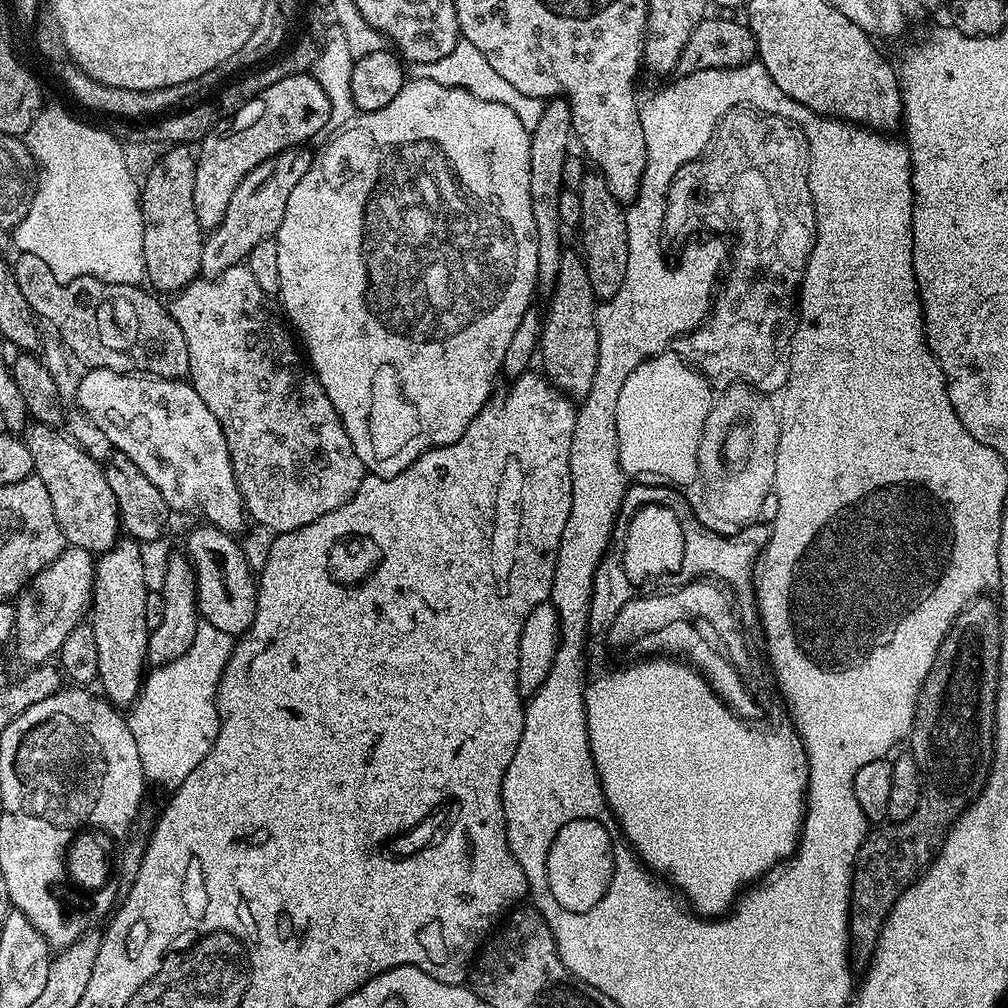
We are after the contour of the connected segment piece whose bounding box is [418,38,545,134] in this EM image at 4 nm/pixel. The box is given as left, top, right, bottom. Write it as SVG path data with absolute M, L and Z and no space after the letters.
M463 38L459 40L454 46L454 50L450 50L450 54L446 54L446 58L438 58L438 62L419 65L418 76L421 80L433 80L442 86L461 88L486 102L498 102L502 106L510 106L510 110L514 110L514 114L518 114L518 122L522 122L522 126L526 126L529 134L542 119L545 101L538 96L522 94L522 90L510 86L510 82L506 82L506 78L502 78L502 74L498 74L498 70L494 70L494 66L490 66L490 62L486 62L486 54L482 54L482 50L478 50L478 46L474 46L474 42L469 40Z

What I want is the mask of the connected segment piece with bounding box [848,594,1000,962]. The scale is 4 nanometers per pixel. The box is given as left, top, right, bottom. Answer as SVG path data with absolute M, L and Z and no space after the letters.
M985 594L977 596L975 600L970 601L966 607L958 614L958 618L952 620L950 630L946 634L946 638L942 638L942 646L938 646L938 654L934 658L934 662L930 666L930 674L926 674L926 682L922 686L922 690L918 694L918 702L916 703L916 713L912 719L912 731L910 733L910 751L916 765L920 767L920 797L918 798L918 810L914 810L914 814L910 814L910 818L906 818L900 824L891 822L885 823L877 830L869 831L865 836L862 846L856 855L856 865L852 867L852 898L848 906L848 935L850 937L850 948L856 956L863 962L871 961L872 951L876 948L876 943L880 937L882 926L886 922L886 918L890 914L890 910L894 906L894 902L898 902L898 898L911 886L920 873L924 871L932 862L932 857L940 850L940 845L944 842L944 837L948 834L948 829L961 814L968 808L968 805L976 799L984 784L988 781L988 771L992 769L992 739L996 736L996 691L998 690L998 678L1000 677L1000 610L997 601L991 595Z

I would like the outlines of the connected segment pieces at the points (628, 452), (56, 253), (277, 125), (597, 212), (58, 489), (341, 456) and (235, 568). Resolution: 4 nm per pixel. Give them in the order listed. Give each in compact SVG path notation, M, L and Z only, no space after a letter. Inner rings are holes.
M671 350L651 356L634 368L623 383L615 410L619 462L625 475L639 484L676 488L699 479L697 454L714 403L710 387L707 377Z
M58 106L43 107L34 122L24 135L24 141L31 150L32 159L36 161L37 177L33 187L31 204L22 222L16 224L12 230L16 250L37 255L45 262L51 279L59 284L68 284L78 277L94 277L104 282L114 282L115 285L141 285L145 281L145 256L142 238L145 237L144 219L142 218L140 204L140 184L135 180L128 160L121 144L108 132L82 122Z
M306 72L282 78L282 82L274 82L274 86L257 92L241 104L244 105L229 120L217 119L214 130L210 130L198 145L194 208L205 230L216 228L218 222L226 218L226 206L230 206L234 190L238 190L242 178L246 178L250 170L287 148L307 145L307 140L329 127L330 98L326 98L326 90L322 90L315 75Z
M599 170L585 171L578 191L582 202L582 218L578 225L579 247L582 249L586 274L590 274L590 286L597 301L603 302L614 298L614 294L618 294L618 289L622 287L622 281L626 279L626 208L618 198L614 198L610 186L606 184L606 178Z
M29 423L22 439L30 450L30 458L34 458L34 473L42 478L42 486L46 486L46 491L50 494L50 503L54 505L54 518L58 518L58 526L65 541L71 547L81 548L93 554L105 552L114 547L122 536L118 502L114 502L114 493L110 491L110 486L106 482L101 461L92 458L70 435L60 431L59 427L51 424Z
M247 263L230 266L230 270L226 270L226 274L221 276L197 278L191 284L187 284L182 291L175 293L171 300L171 314L178 322L178 326L182 326L182 334L186 334L186 350L190 350L188 376L192 389L196 391L198 398L202 398L202 402L206 402L206 406L210 406L210 414L214 414L214 418L218 418L218 426L222 426L226 446L230 449L234 478L244 499L247 515L251 519L253 516L259 527L268 529L272 534L279 534L299 530L302 526L310 526L310 522L322 518L322 514L330 514L330 510L338 510L338 506L350 502L350 498L354 498L358 486L362 486L366 475L362 458L358 458L358 454L354 454L350 434L346 434L346 426L342 426L342 418L338 414L338 410L334 410L326 390L322 390L322 386L318 382L316 373L306 363L289 325L285 323L277 309L277 313L272 309L273 301L262 290L262 286L258 286L258 282L254 282L254 274L250 274Z
M211 526L196 528L188 536L186 555L196 571L196 606L203 623L222 630L233 638L243 636L254 622L257 577L247 564L241 541L233 533Z

